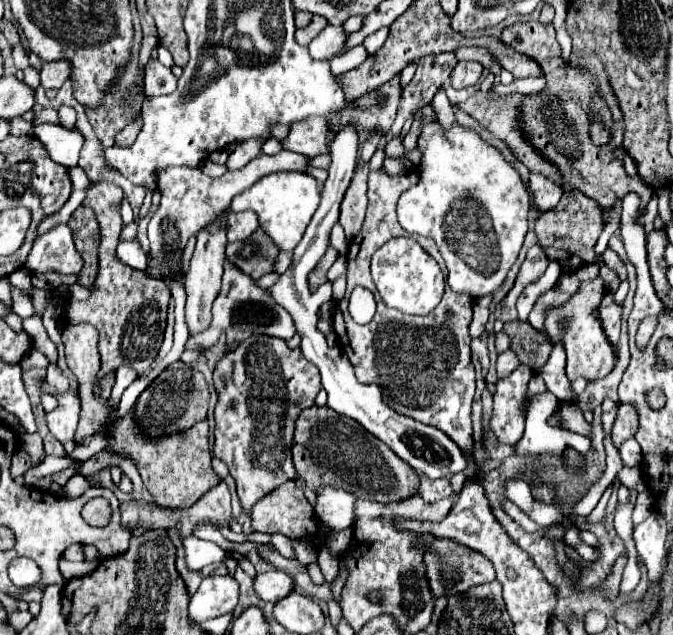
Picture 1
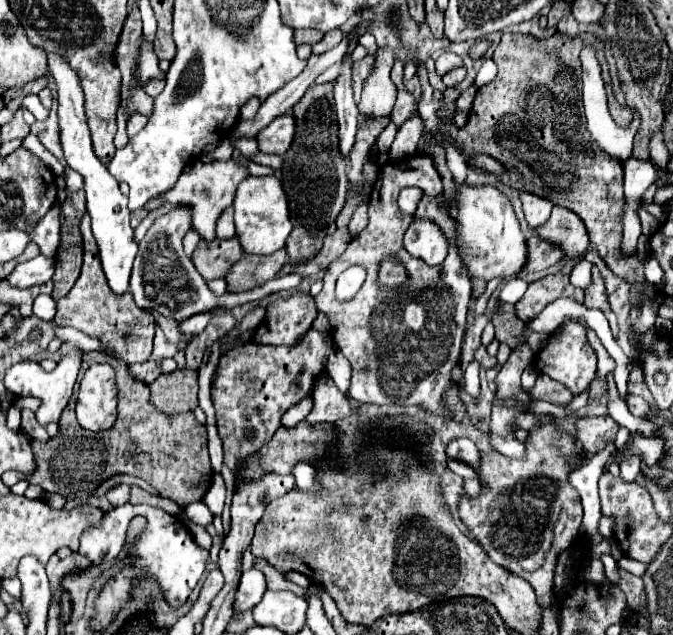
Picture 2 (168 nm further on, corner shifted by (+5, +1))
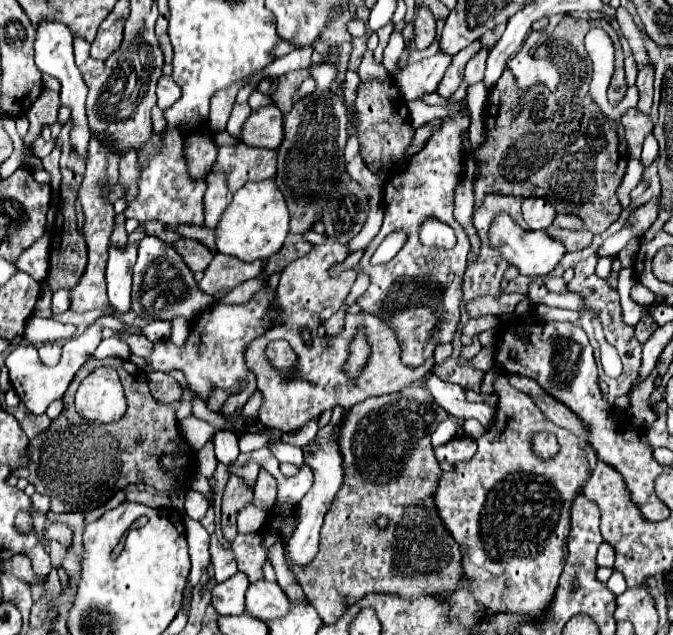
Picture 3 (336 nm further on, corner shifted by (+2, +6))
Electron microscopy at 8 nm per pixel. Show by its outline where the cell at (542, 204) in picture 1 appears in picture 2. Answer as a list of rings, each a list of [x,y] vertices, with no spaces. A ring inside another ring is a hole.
[[[520,193],[520,199],[522,199],[524,215],[530,227],[538,227],[548,221],[550,211],[552,211],[552,203],[548,199],[538,197],[534,193]]]

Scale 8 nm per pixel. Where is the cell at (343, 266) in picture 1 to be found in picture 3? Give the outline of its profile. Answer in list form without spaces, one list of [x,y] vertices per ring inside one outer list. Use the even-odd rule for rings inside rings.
[[[145,236],[139,244],[137,264],[133,268],[133,292],[131,292],[131,308],[139,318],[145,320],[171,320],[175,316],[193,318],[213,304],[213,296],[205,296],[197,292],[197,282],[193,272],[181,264],[181,258],[169,244],[155,236]]]

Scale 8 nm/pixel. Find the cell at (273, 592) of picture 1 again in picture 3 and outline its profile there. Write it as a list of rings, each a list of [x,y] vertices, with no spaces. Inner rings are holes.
[[[237,572],[237,576],[231,576],[221,584],[215,584],[211,588],[211,606],[223,616],[241,614],[247,586],[249,586],[249,580],[241,572]]]

